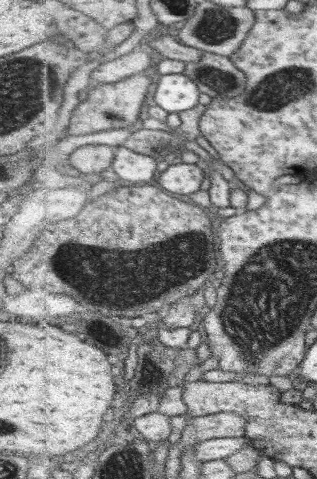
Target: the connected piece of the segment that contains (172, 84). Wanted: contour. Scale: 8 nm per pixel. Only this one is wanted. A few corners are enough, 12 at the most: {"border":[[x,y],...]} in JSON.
{"border":[[184,73],[161,75],[154,101],[167,113],[195,108],[200,86]]}

